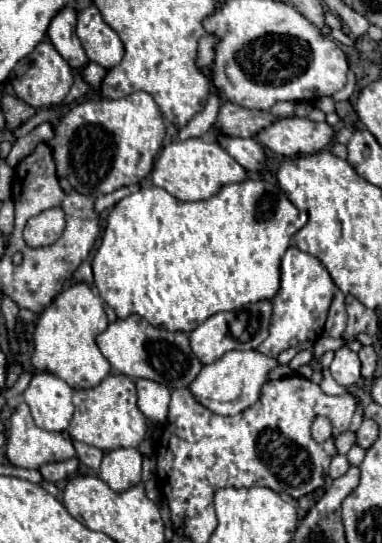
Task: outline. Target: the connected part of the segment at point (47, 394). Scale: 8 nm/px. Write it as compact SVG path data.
M35 373L23 397L31 409L35 425L47 431L65 431L71 423L73 389L51 373Z

